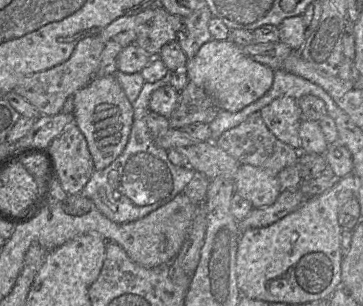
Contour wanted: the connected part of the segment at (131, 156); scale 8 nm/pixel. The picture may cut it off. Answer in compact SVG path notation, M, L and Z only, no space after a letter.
M117 70L113 75L133 105L133 125L123 152L106 168L94 170L80 194L92 200L109 220L122 224L141 219L171 201L185 190L195 171L189 166L172 164L167 150L155 144L154 136L146 124L151 95L157 89L170 84L170 73L154 83L146 82L140 72L124 73Z

